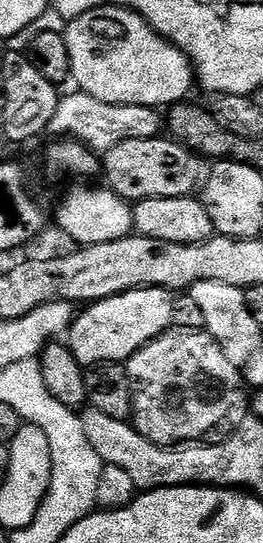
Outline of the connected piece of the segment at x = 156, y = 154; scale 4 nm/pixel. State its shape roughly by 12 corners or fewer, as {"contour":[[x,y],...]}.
{"contour":[[162,135],[104,150],[124,201],[188,197],[202,158]]}

